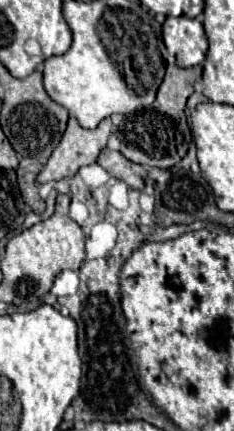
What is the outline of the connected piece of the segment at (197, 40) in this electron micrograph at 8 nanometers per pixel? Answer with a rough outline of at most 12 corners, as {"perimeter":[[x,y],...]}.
{"perimeter":[[169,16],[163,42],[181,68],[207,56],[197,18]]}

